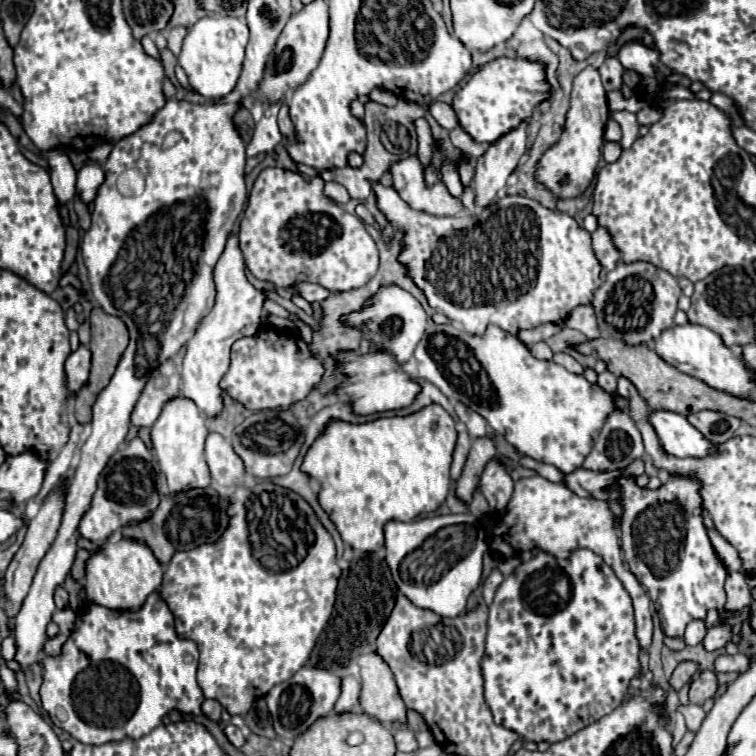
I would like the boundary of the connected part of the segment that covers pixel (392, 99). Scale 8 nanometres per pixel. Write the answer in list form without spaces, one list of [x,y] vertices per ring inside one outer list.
[[[373,89],[373,93],[369,95],[369,99],[375,101],[375,103],[381,103],[381,105],[387,105],[387,107],[395,106],[398,101],[398,98],[393,93],[389,93],[385,89]]]

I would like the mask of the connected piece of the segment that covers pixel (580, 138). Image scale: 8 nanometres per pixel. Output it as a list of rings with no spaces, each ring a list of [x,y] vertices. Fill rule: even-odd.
[[[585,67],[573,81],[571,109],[567,113],[567,123],[561,139],[547,149],[537,165],[537,181],[545,183],[553,193],[561,197],[579,197],[595,177],[597,163],[601,159],[603,129],[609,119],[609,107],[605,99],[605,89],[595,67]]]

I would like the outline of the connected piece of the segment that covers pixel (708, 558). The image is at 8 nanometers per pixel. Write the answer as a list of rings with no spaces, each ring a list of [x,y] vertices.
[[[671,475],[667,479],[667,483],[663,483],[657,491],[651,489],[639,489],[635,485],[635,479],[629,477],[625,481],[619,481],[621,491],[623,491],[623,517],[621,517],[621,549],[625,555],[625,561],[631,569],[631,573],[639,579],[639,583],[643,583],[649,591],[651,601],[655,603],[655,609],[659,613],[659,621],[661,621],[661,629],[667,637],[683,637],[683,631],[687,627],[689,621],[693,619],[705,619],[709,609],[717,609],[719,617],[723,623],[729,625],[741,625],[745,621],[749,621],[751,609],[743,607],[737,613],[729,613],[725,611],[725,577],[727,577],[727,569],[725,565],[719,561],[711,539],[707,535],[707,527],[703,523],[703,501],[699,495],[701,483],[697,479],[689,479],[685,475]]]

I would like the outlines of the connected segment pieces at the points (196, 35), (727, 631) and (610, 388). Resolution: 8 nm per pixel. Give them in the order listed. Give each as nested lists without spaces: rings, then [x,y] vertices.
[[[229,15],[227,17],[203,17],[185,35],[183,49],[177,61],[185,69],[189,77],[189,85],[199,95],[219,101],[227,97],[237,85],[237,79],[243,69],[247,41],[249,41],[249,29],[247,29],[247,23],[243,23],[241,19],[229,17]]]
[[[715,625],[707,631],[707,635],[703,639],[703,647],[707,651],[717,651],[717,649],[723,649],[729,639],[731,639],[731,627],[729,625]]]
[[[605,371],[605,373],[599,375],[597,385],[599,385],[603,391],[607,391],[611,397],[617,397],[617,377],[613,377],[609,371]]]

